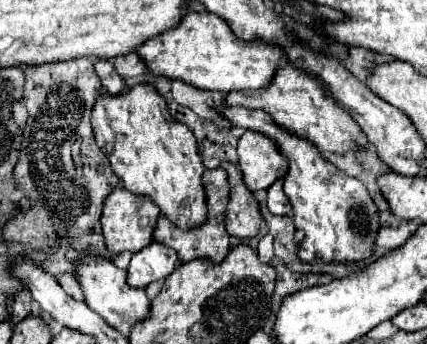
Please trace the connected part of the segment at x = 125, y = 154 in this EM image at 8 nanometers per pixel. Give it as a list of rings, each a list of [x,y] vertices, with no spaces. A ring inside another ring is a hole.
[[[136,85],[118,97],[104,93],[94,105],[92,127],[98,147],[108,157],[124,189],[152,199],[162,215],[184,231],[206,221],[208,211],[202,187],[206,167],[198,155],[196,139],[186,125],[172,119],[164,97],[154,87]]]

